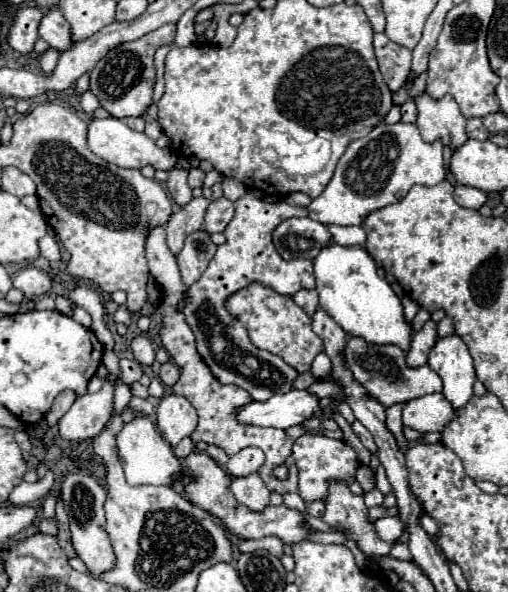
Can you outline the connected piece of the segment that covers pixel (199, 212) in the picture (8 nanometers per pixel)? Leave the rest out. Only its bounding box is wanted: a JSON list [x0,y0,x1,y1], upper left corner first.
[164,196,210,254]

